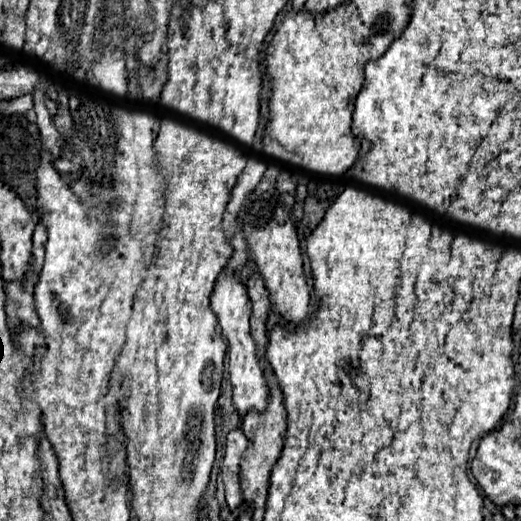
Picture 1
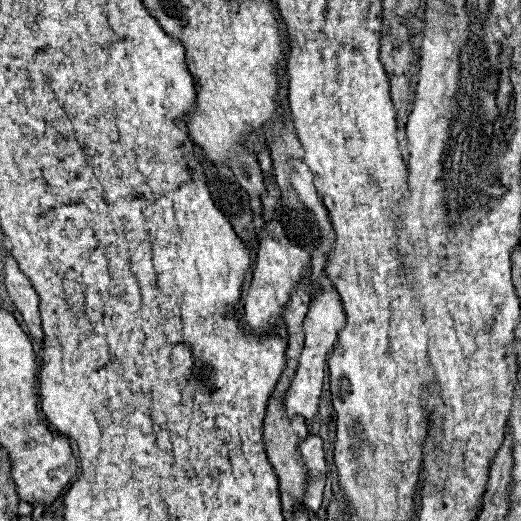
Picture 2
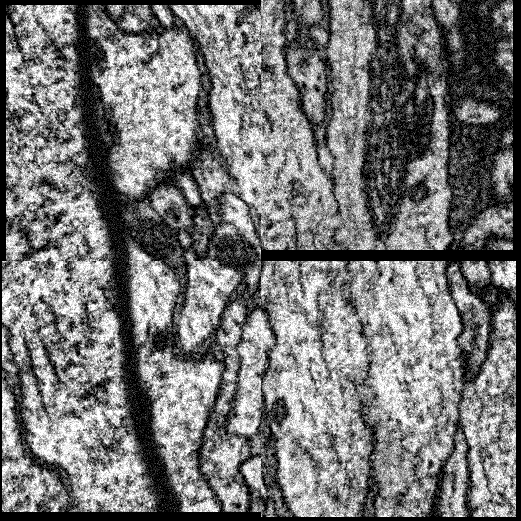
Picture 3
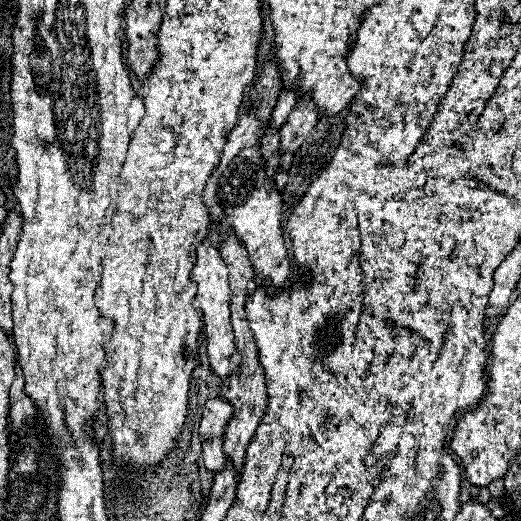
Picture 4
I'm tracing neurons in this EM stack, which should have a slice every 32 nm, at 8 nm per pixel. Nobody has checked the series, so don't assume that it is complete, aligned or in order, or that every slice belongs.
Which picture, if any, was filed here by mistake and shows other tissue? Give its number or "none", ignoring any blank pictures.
none

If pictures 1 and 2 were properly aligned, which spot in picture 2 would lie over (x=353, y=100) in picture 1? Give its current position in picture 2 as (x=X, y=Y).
(x=196, y=81)

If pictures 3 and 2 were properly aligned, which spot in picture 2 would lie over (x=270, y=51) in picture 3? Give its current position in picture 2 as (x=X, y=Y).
(x=364, y=35)

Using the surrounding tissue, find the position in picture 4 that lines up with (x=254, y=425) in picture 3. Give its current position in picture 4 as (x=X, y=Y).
(x=216, y=368)

